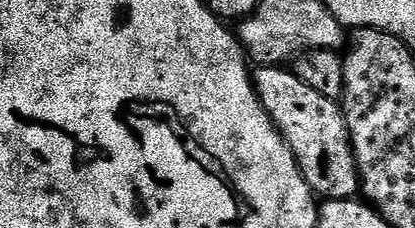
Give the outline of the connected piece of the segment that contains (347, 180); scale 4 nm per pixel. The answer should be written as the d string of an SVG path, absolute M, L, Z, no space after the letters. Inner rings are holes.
M265 65L256 68L253 80L265 111L287 140L311 192L323 199L354 198L361 189L359 168L340 102L330 101L321 91L313 91L309 83L301 83L287 67Z

